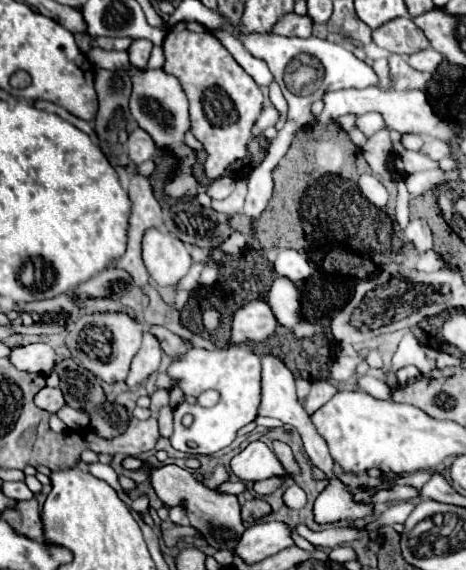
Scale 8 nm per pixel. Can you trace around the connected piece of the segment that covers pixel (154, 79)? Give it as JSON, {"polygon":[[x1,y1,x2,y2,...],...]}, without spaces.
{"polygon":[[91,47,91,51,89,51,87,57,89,57,89,61,93,63,95,69,127,69,127,71,129,71,129,75,131,75,131,79,133,79,133,95,131,95,131,103,129,103,133,119,139,123,141,129,145,129,145,131,153,137,153,141,155,141,157,147,169,149,169,151,179,159,179,163,181,163,179,173,177,173,177,175,173,177,173,181,167,185,167,193,169,193,171,197,183,197,183,195,193,197,193,195,197,195,199,191,207,191,211,199,225,199,225,197,229,197,229,195,233,193,235,181,233,181,231,177,221,177,221,179,209,183,207,187,201,187,201,185,197,183,197,179,193,177,193,171,191,171,191,165,195,163,193,149,187,147,187,145,185,145,185,139,183,139,185,131,189,129,189,111,187,111,189,107,187,107,185,91,183,91,181,83,179,83,173,75,165,73,163,69,157,69,157,71,155,71,155,69,145,69,145,71,135,69,135,67,129,63,125,51,113,53,113,51,103,51,101,47]]}

